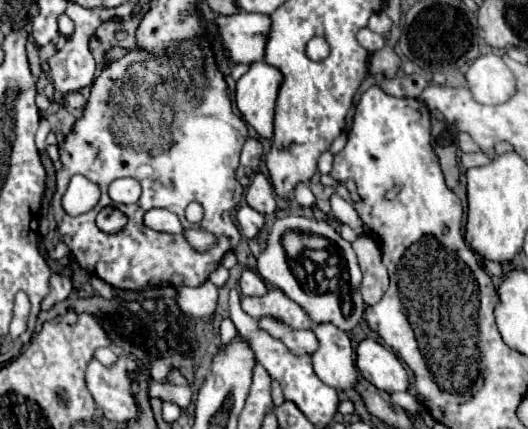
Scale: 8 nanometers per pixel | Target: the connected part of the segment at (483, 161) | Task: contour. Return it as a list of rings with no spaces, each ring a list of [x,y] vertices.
[[[464,153],[464,155],[460,157],[460,161],[462,161],[462,165],[464,165],[466,169],[472,169],[472,167],[488,165],[490,159],[488,159],[484,153]]]

